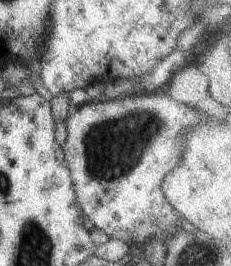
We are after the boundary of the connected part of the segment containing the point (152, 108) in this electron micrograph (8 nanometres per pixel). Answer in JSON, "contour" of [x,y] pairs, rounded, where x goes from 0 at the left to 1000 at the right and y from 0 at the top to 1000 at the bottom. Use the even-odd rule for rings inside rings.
{"contour":[[[654,335],[528,372],[372,380],[307,414],[281,447],[290,511],[264,556],[329,763],[403,853],[558,925],[619,921],[632,906],[714,917],[779,868],[779,808],[710,756],[693,680],[779,598],[797,485],[874,462],[883,432]]]}

